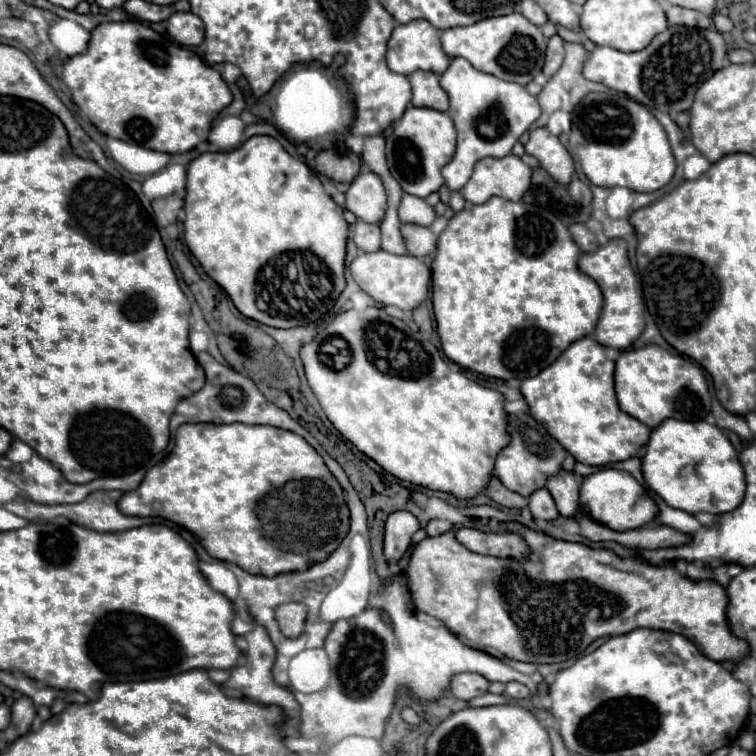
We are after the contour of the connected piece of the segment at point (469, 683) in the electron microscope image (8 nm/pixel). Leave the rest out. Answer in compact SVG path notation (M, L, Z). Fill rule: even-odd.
M461 672L451 678L449 692L459 698L459 700L471 700L475 696L485 694L489 688L489 680L485 680L481 674L471 674L471 672Z

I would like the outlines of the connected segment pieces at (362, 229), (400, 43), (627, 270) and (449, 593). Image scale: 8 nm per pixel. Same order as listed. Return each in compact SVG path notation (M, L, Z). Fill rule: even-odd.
M357 220L353 224L353 242L363 252L375 252L381 248L381 232L377 224L367 224L363 220Z
M411 20L409 24L397 24L387 44L387 66L397 74L411 74L415 70L443 74L445 68L449 68L451 58L443 52L439 36L441 32L433 28L427 20Z
M613 238L607 242L607 246L601 246L591 254L581 254L577 266L583 274L597 282L605 298L603 312L595 328L595 340L603 346L611 346L617 350L631 348L631 344L639 338L639 334L645 328L645 306L637 286L635 272L627 258L627 242L623 238Z
M515 522L515 532L525 536L531 548L531 556L525 560L501 560L467 550L461 542L457 542L455 530L457 526L441 536L425 538L415 546L409 560L407 584L417 610L439 618L453 634L467 636L485 652L497 650L499 654L521 662L565 662L575 658L575 654L579 656L593 640L601 636L627 634L635 628L677 632L697 644L697 648L715 662L741 660L749 652L749 644L731 632L725 614L729 598L725 588L715 580L691 580L687 576L681 576L673 564L653 566L639 556L625 560L615 556L611 550L597 550L583 544L551 538L519 522ZM555 586L559 586L559 594L551 594Z

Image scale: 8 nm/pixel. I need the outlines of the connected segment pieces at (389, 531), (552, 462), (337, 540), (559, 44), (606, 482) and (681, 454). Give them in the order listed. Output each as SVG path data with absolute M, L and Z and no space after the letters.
M393 512L385 524L385 558L397 562L411 546L413 534L419 530L419 522L411 512Z
M523 412L507 414L507 432L511 436L511 442L497 454L495 476L501 480L505 488L527 498L531 492L545 486L545 478L549 474L557 474L561 470L565 450L553 436L549 436L549 432L539 422L535 422L529 414Z
M183 424L183 426L179 426L177 436L175 436L175 454L167 456L163 462L153 466L145 474L145 480L141 482L141 486L137 490L125 492L119 500L119 510L127 516L159 516L159 518L171 520L171 522L183 526L185 530L189 530L213 558L237 564L245 572L261 574L261 576L277 576L283 572L307 570L311 564L323 562L331 552L335 552L349 532L349 508L343 498L343 488L337 482L337 478L329 472L323 458L299 434L281 430L281 428L273 428L273 426L249 426L249 424Z
M555 34L549 38L549 44L547 44L547 56L545 56L545 66L543 66L543 72L553 76L555 70L563 64L563 58L565 58L565 50L563 50L563 40Z
M601 468L599 472L583 478L579 490L579 506L593 520L617 532L639 528L657 516L657 506L653 498L645 492L645 488L629 472L615 470L615 468Z
M665 420L653 428L641 456L641 470L647 486L659 494L671 508L689 514L725 514L743 502L745 476L737 452L729 438L705 420Z

